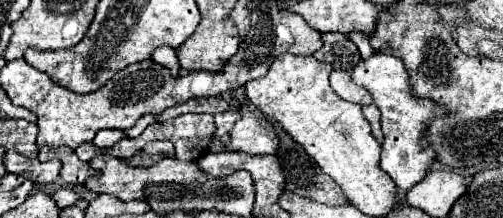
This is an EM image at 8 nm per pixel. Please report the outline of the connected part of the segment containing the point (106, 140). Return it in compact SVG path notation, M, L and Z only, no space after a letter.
M98 131L96 137L92 139L92 145L96 145L96 147L112 147L120 139L124 139L122 131Z

